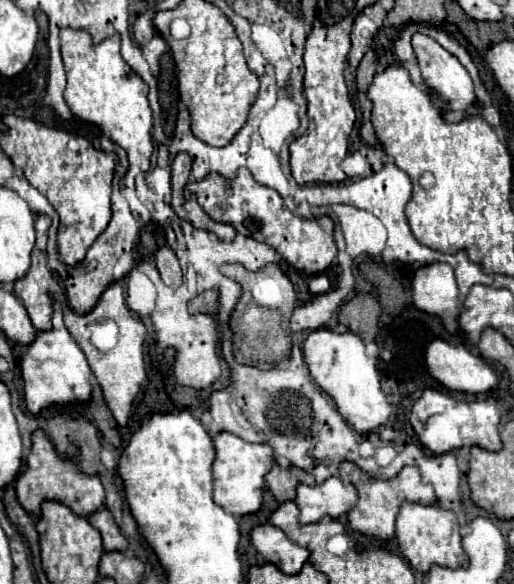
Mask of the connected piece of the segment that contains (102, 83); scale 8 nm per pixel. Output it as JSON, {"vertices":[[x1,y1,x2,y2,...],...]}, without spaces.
{"vertices":[[61,30,61,56,67,70,65,102,71,112,91,124,97,124,105,136,117,142,129,160,127,174,137,174,149,168,149,158,153,152,151,128,153,112,147,100,149,86,137,76,131,66,121,58,121,36,115,34,99,44,93,44,87,30]]}

